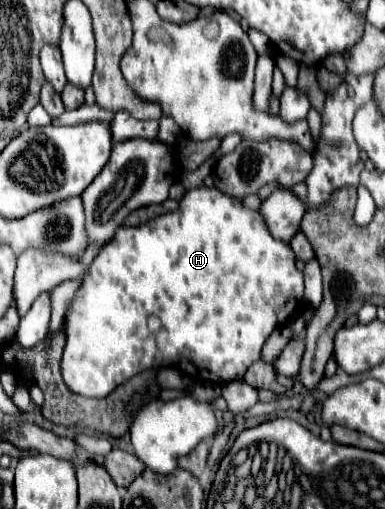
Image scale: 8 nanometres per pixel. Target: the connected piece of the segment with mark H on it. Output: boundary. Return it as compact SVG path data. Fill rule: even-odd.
M216 187L186 191L176 211L144 225L120 225L82 277L82 285L64 313L66 345L60 367L66 387L84 397L108 397L134 375L154 369L154 361L156 367L186 361L194 369L202 369L202 379L216 383L242 377L250 363L260 359L270 333L304 301L304 279L296 269L290 243L272 237L260 211L248 209L242 199L224 195ZM152 315L160 319L158 331L148 327Z

